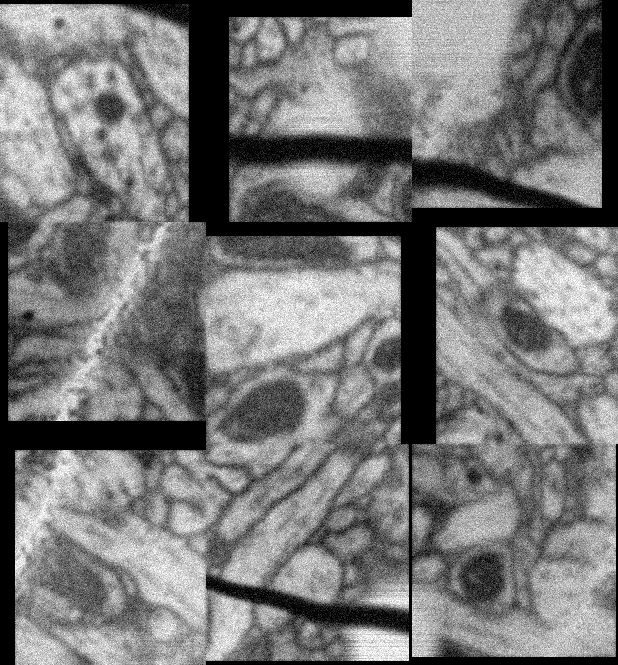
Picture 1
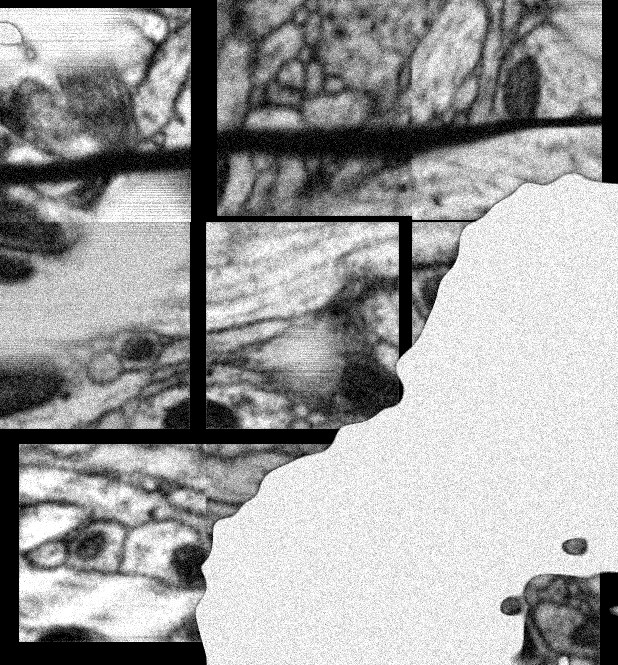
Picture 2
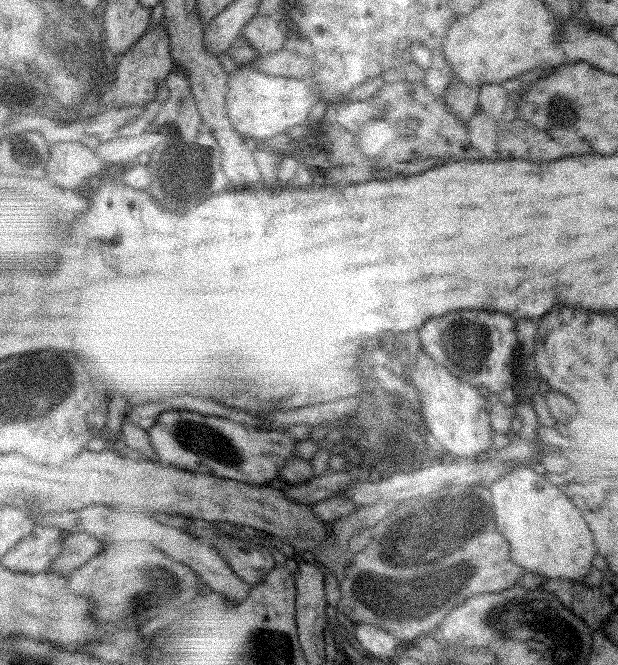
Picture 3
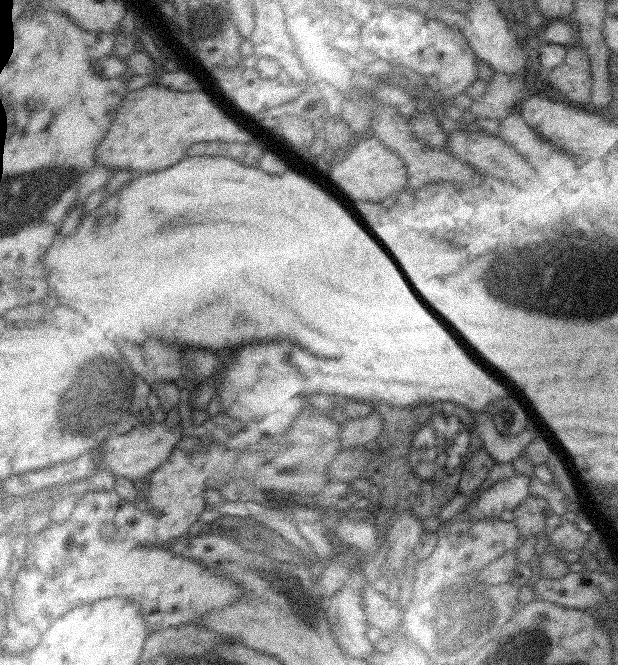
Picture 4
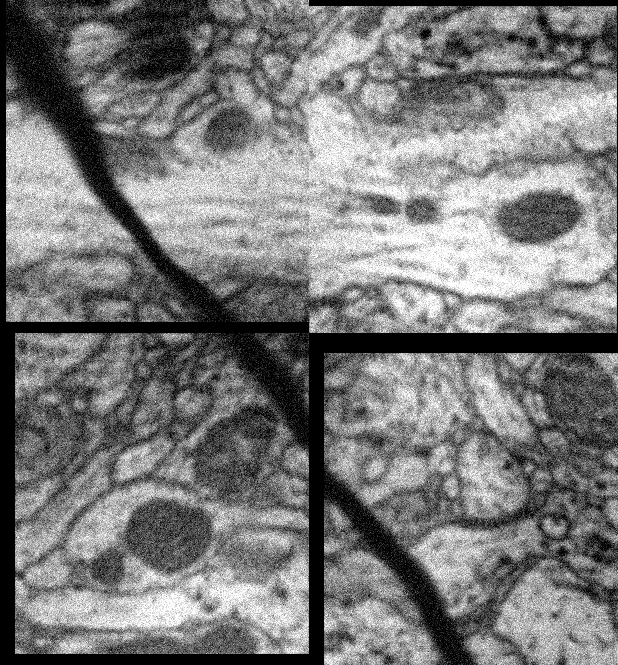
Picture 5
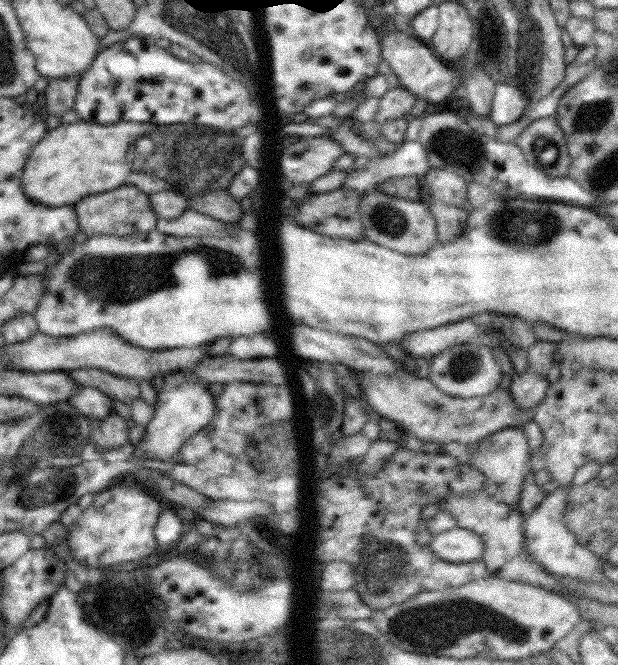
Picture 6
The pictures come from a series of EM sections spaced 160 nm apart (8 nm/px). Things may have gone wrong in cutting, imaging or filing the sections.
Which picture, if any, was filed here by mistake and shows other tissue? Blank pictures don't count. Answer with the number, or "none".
none

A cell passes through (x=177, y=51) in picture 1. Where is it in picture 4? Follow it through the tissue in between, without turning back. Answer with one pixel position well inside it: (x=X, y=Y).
(x=58, y=394)

